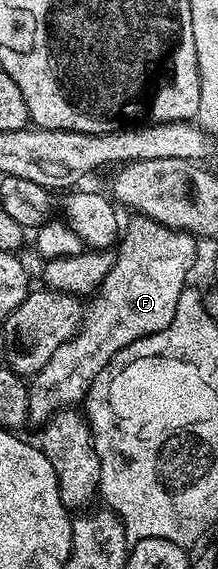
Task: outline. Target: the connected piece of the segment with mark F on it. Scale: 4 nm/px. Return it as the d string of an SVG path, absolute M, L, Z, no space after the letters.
M136 214L131 218L133 220L129 224L127 221L123 225L122 235L118 240L120 252L117 251L114 255L114 266L110 266L110 272L91 297L92 305L87 305L84 323L71 340L62 342L62 346L58 346L58 350L50 354L50 362L46 362L44 369L31 377L28 384L28 420L36 423L36 426L43 426L53 412L58 412L65 406L79 405L87 397L92 379L111 362L114 354L143 336L153 336L156 331L164 330L174 318L179 296L189 283L188 275L196 264L197 237L190 232L168 228L148 216Z

